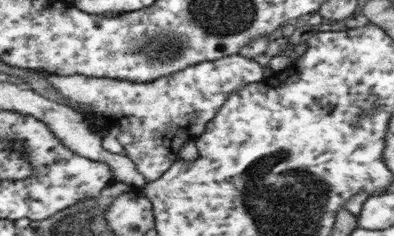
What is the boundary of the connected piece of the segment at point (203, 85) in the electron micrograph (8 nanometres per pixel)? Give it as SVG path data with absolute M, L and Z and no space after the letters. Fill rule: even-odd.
M235 54L223 56L215 61L205 61L181 69L171 75L159 77L147 83L131 83L131 81L114 80L87 76L62 76L48 74L43 77L53 85L55 92L72 104L86 110L85 122L101 130L110 130L116 126L121 128L117 140L121 143L126 157L129 157L136 169L149 182L160 179L180 158L179 149L186 144L194 143L205 131L213 117L222 109L230 96L237 94L245 85L255 84L265 78L265 66L255 62L253 58Z

